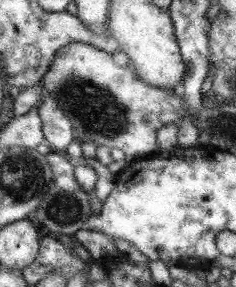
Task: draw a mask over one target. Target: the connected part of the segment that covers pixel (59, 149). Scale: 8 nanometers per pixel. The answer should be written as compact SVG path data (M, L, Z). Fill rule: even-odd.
M52 95L40 101L38 116L41 120L42 141L48 141L52 152L63 154L66 146L73 141L72 125Z

